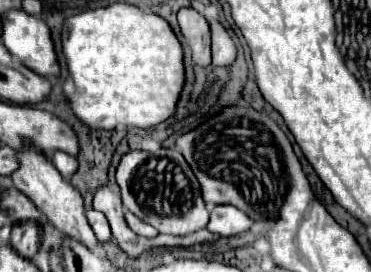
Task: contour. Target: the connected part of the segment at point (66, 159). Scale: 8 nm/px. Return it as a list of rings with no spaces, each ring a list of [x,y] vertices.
[[[56,151],[56,153],[52,155],[52,163],[56,165],[56,169],[60,171],[60,175],[62,175],[66,181],[72,179],[72,173],[76,171],[76,157],[72,157],[72,155],[64,153],[64,151]]]

